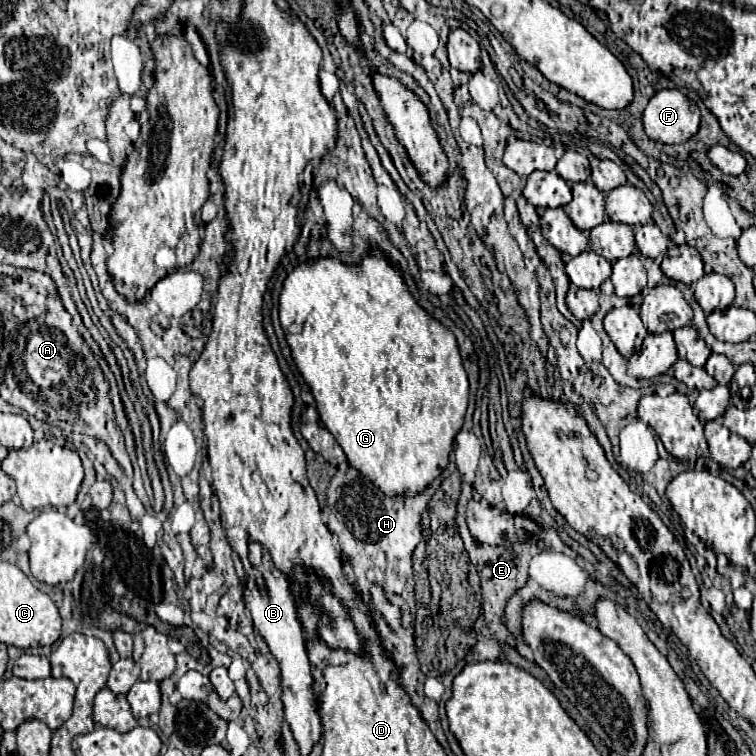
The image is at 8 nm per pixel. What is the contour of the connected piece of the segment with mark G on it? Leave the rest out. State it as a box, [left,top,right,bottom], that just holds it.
[279,251,469,497]

